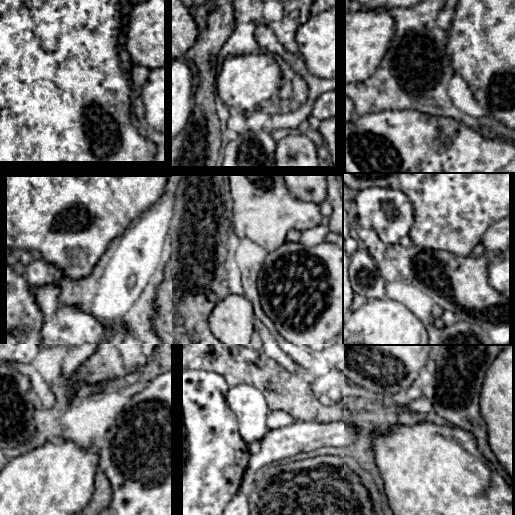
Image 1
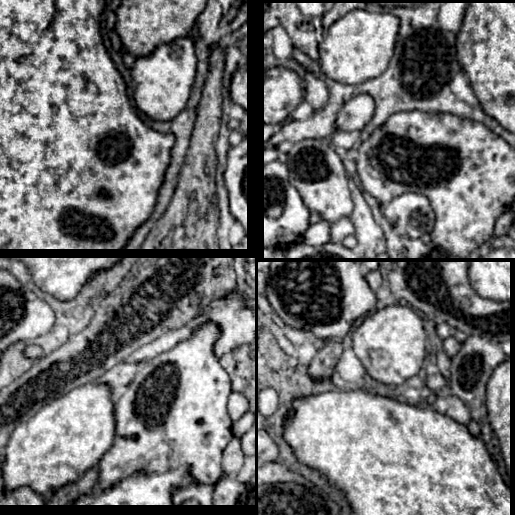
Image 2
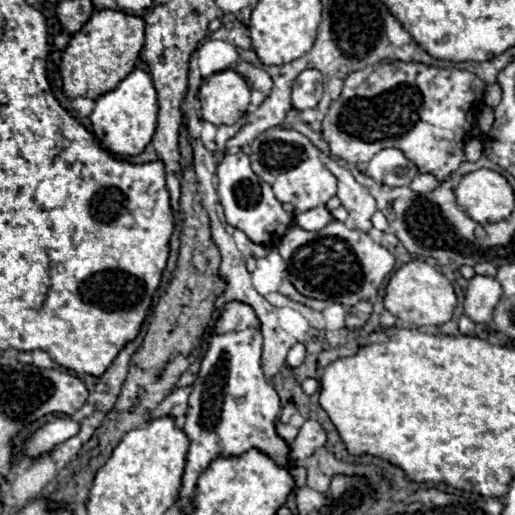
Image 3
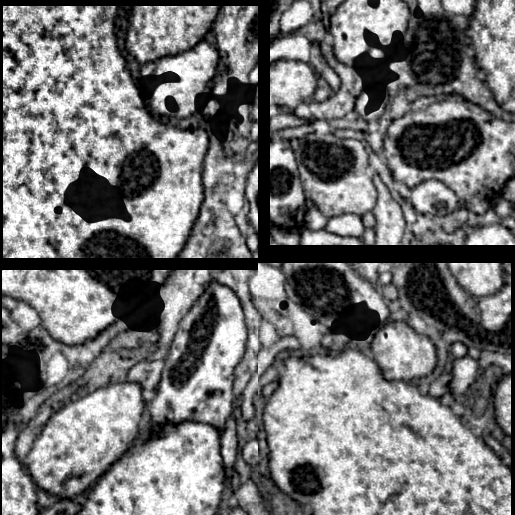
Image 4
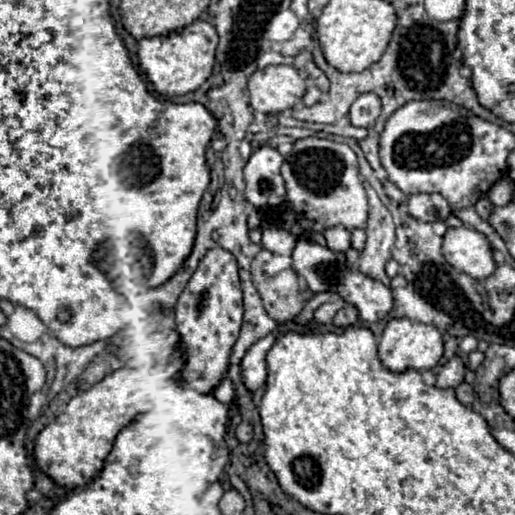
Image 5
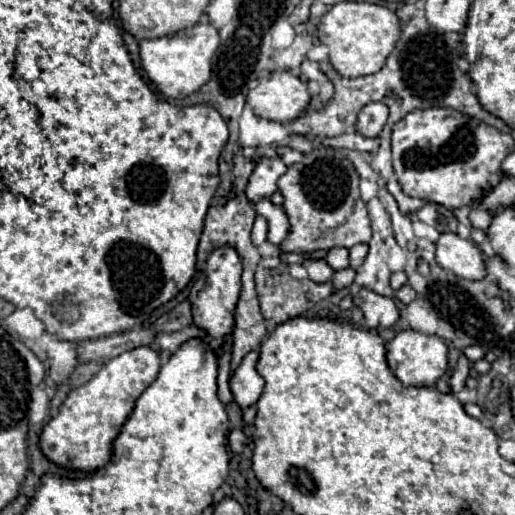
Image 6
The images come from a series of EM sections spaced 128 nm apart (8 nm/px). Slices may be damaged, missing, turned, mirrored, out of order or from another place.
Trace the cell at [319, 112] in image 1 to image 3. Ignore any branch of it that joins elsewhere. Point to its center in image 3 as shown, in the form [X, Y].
[307, 91]

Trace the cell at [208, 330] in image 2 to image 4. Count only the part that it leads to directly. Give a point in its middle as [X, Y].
[196, 384]

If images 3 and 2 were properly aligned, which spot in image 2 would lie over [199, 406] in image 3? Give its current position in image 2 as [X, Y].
[154, 371]

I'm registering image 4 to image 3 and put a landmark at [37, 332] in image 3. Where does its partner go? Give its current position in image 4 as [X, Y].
[26, 274]

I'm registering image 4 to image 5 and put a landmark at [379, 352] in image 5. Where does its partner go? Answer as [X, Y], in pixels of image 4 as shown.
[375, 365]

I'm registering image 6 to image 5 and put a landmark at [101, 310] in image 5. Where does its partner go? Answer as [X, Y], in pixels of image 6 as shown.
[99, 302]

